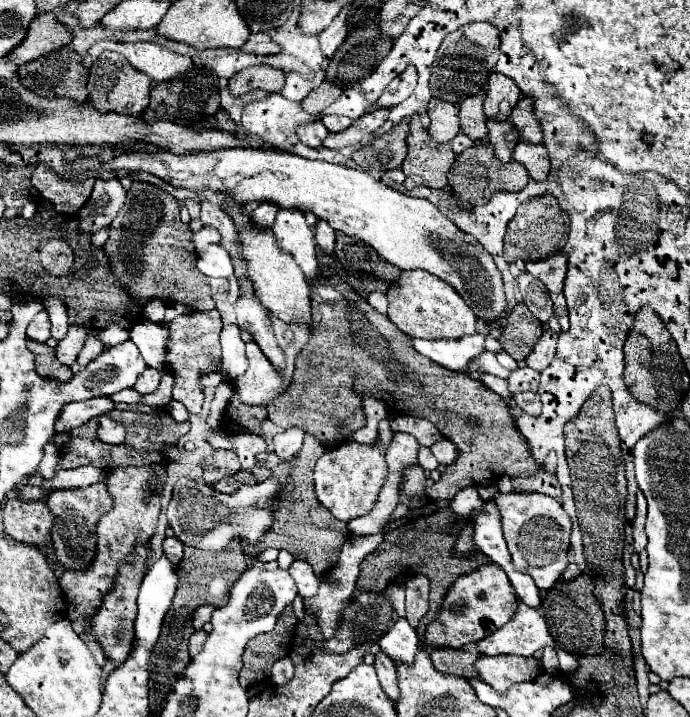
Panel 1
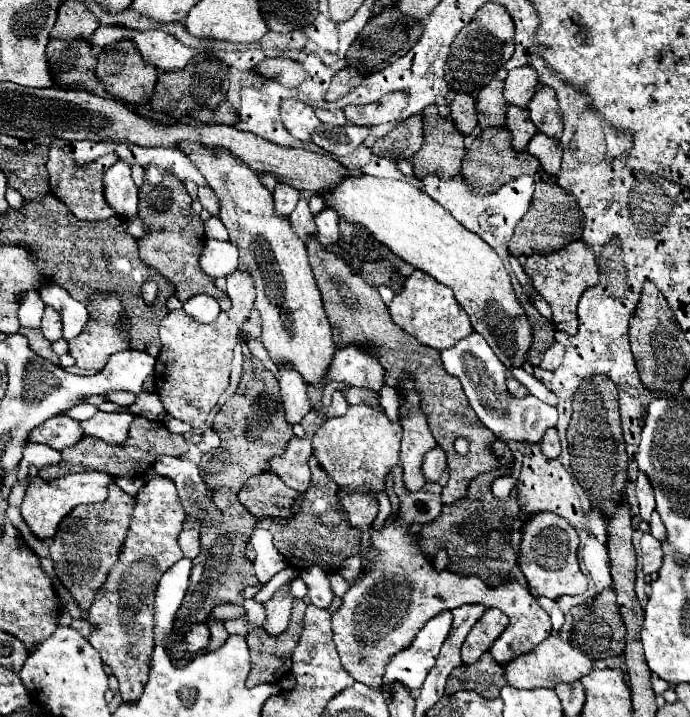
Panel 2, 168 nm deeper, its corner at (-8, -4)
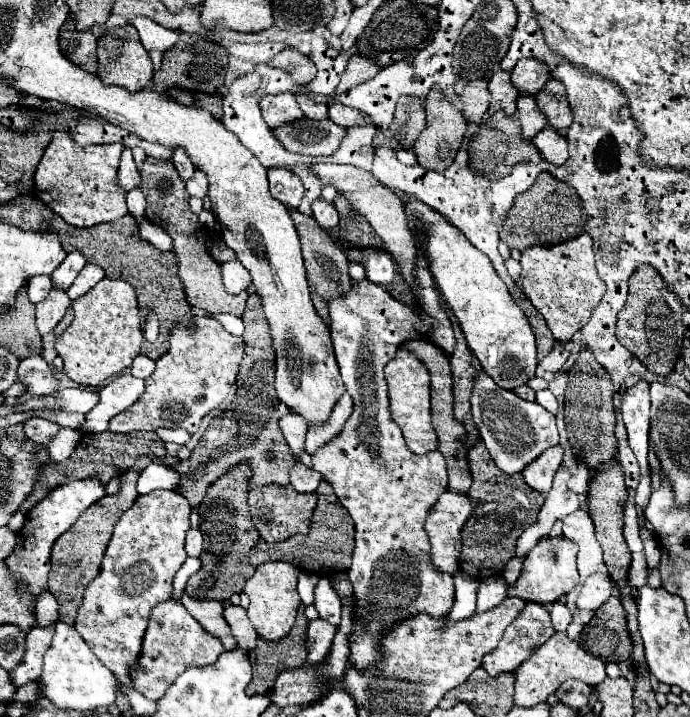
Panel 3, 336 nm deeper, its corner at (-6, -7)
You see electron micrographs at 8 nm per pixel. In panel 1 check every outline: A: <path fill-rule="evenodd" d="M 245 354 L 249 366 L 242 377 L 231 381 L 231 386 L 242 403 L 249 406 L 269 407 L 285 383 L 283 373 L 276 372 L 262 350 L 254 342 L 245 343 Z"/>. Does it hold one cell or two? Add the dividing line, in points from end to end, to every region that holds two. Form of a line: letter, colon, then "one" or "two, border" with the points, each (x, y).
A: one

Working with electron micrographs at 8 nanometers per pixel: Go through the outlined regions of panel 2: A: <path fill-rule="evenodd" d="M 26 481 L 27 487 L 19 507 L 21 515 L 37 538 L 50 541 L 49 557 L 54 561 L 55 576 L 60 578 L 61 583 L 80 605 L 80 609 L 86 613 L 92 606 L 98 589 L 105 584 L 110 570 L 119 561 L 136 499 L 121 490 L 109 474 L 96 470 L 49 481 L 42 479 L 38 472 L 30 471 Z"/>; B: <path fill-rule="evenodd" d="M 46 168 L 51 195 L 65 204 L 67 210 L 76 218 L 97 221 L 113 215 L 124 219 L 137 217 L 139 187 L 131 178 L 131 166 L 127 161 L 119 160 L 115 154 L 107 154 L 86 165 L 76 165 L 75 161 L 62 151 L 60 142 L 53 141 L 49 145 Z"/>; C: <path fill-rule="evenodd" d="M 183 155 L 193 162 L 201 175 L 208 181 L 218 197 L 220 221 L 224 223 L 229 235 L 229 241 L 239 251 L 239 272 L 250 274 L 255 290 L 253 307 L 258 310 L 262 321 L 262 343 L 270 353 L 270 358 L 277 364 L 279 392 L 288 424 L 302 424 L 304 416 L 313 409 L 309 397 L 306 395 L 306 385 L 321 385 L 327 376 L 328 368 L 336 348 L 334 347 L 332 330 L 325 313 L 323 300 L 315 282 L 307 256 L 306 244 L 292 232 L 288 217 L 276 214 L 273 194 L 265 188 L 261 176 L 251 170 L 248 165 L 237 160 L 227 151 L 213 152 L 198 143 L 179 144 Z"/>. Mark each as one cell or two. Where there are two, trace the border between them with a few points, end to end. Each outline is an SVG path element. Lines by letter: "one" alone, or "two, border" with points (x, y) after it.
A: two, border (113, 479), (106, 487), (104, 499), (75, 506), (59, 522), (49, 540)
B: two, border (118, 160), (102, 174), (104, 199), (115, 214)
C: two, border (277, 364), (281, 361), (290, 363), (307, 383)

